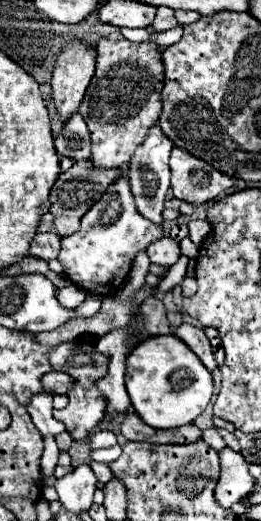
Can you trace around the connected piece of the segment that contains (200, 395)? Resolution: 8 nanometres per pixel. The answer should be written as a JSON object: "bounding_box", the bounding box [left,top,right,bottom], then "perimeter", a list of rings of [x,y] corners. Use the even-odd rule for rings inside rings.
{"bounding_box":[125,334,213,430],"perimeter":[[[173,334],[151,336],[131,350],[127,358],[125,386],[131,404],[143,422],[163,430],[193,424],[193,420],[207,408],[213,394],[211,372],[199,362],[191,348]]]}

